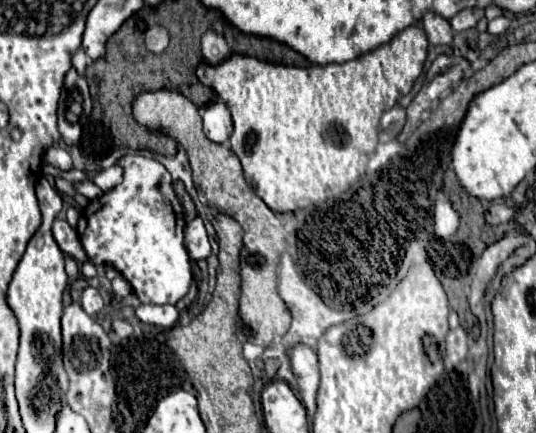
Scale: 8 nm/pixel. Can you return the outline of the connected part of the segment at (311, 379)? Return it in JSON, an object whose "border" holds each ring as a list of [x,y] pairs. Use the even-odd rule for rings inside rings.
{"border":[[[298,345],[290,351],[292,357],[292,371],[298,379],[300,387],[300,399],[306,399],[306,403],[316,405],[316,391],[320,385],[320,371],[318,371],[318,357],[314,349]]]}

